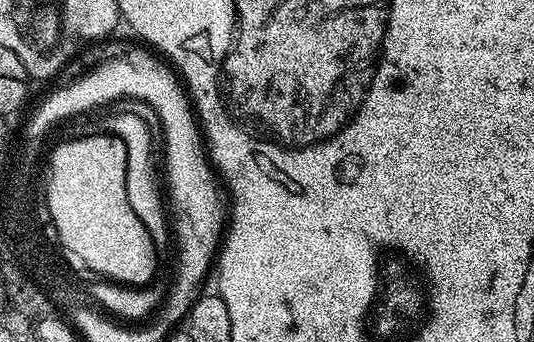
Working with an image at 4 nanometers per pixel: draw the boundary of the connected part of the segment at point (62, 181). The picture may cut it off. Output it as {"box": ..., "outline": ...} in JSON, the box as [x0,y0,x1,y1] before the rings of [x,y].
{"box":[48,138,157,286],"outline":[[[88,138],[84,144],[66,144],[61,148],[60,154],[53,161],[53,182],[48,186],[51,220],[56,226],[60,245],[67,252],[71,251],[85,267],[92,268],[99,278],[120,285],[147,286],[155,276],[157,253],[154,239],[150,237],[141,218],[137,218],[133,206],[129,206],[125,142],[118,138],[106,139]]]}

